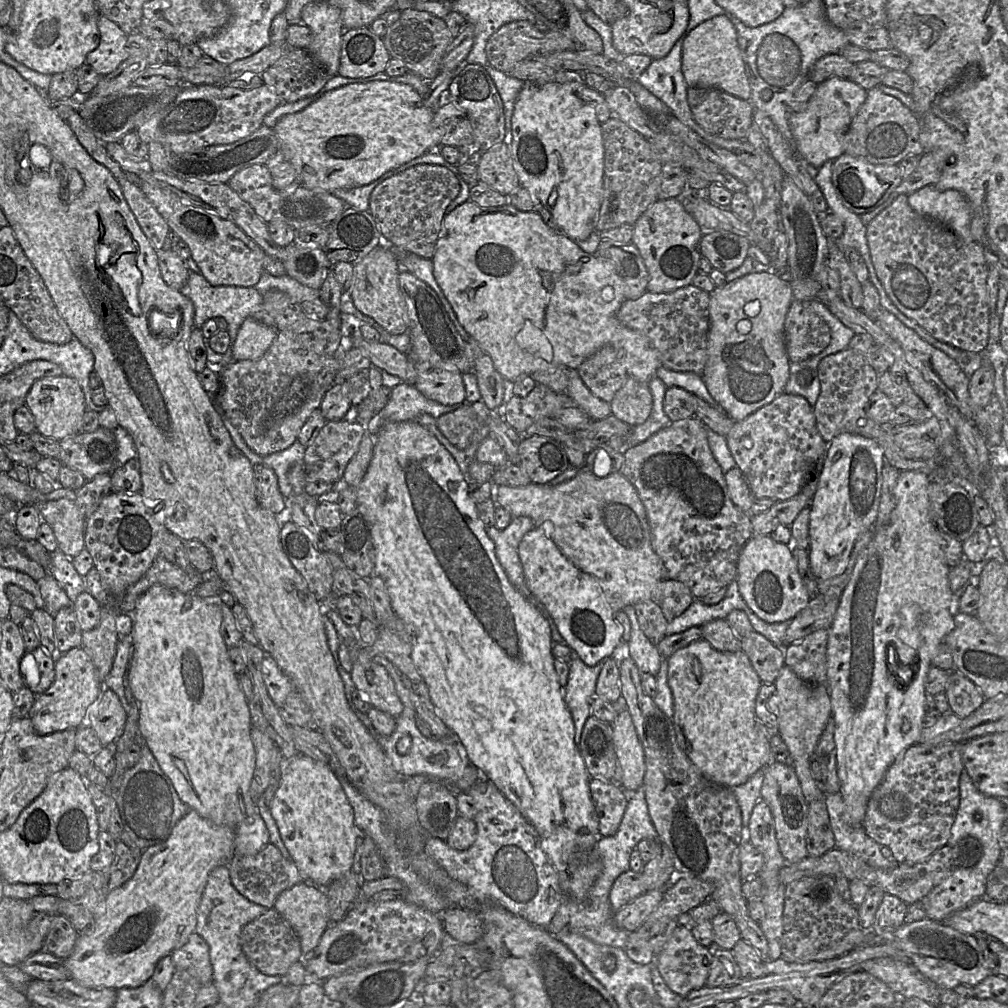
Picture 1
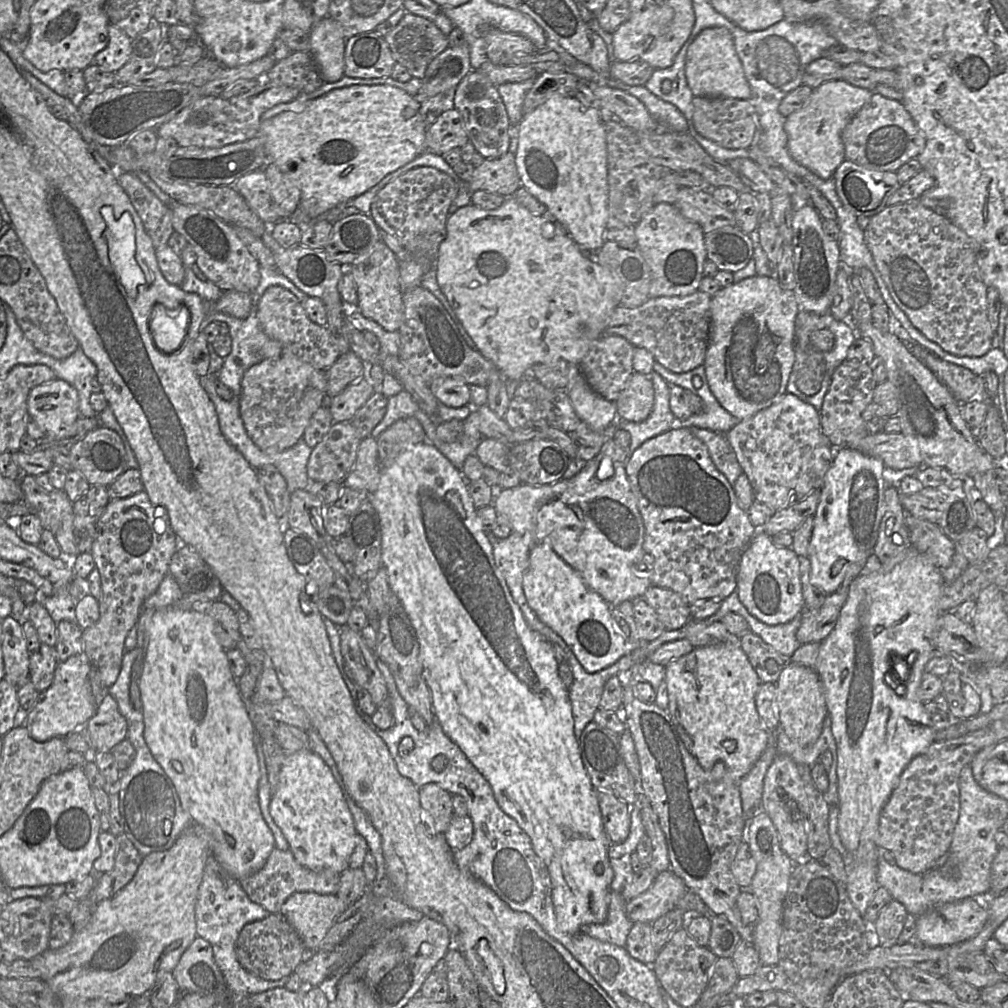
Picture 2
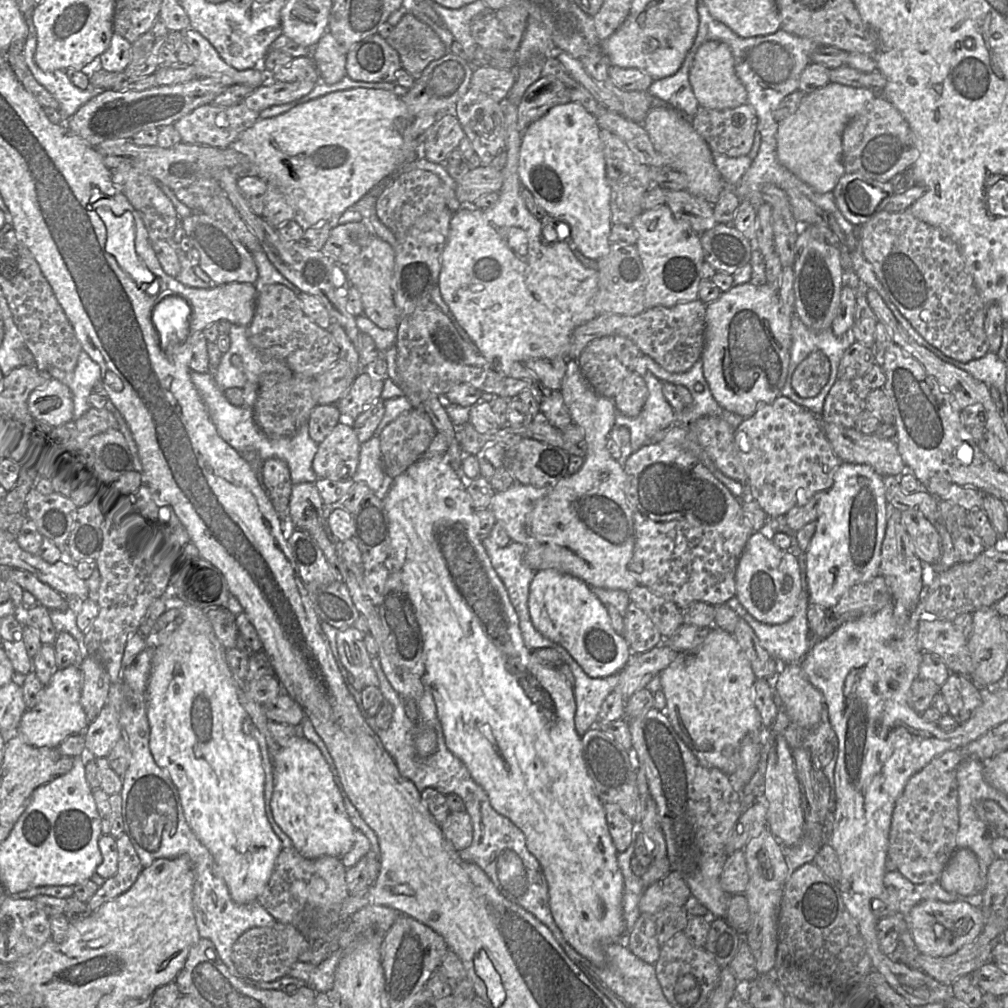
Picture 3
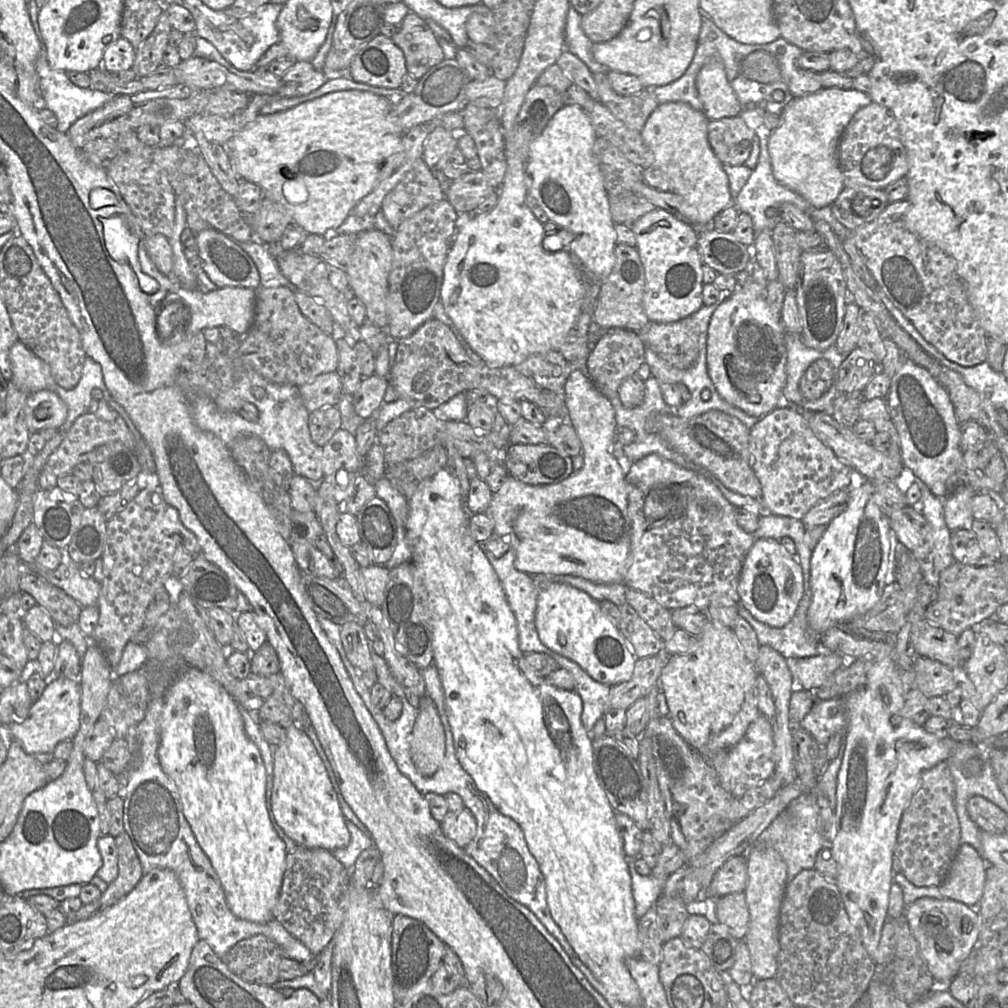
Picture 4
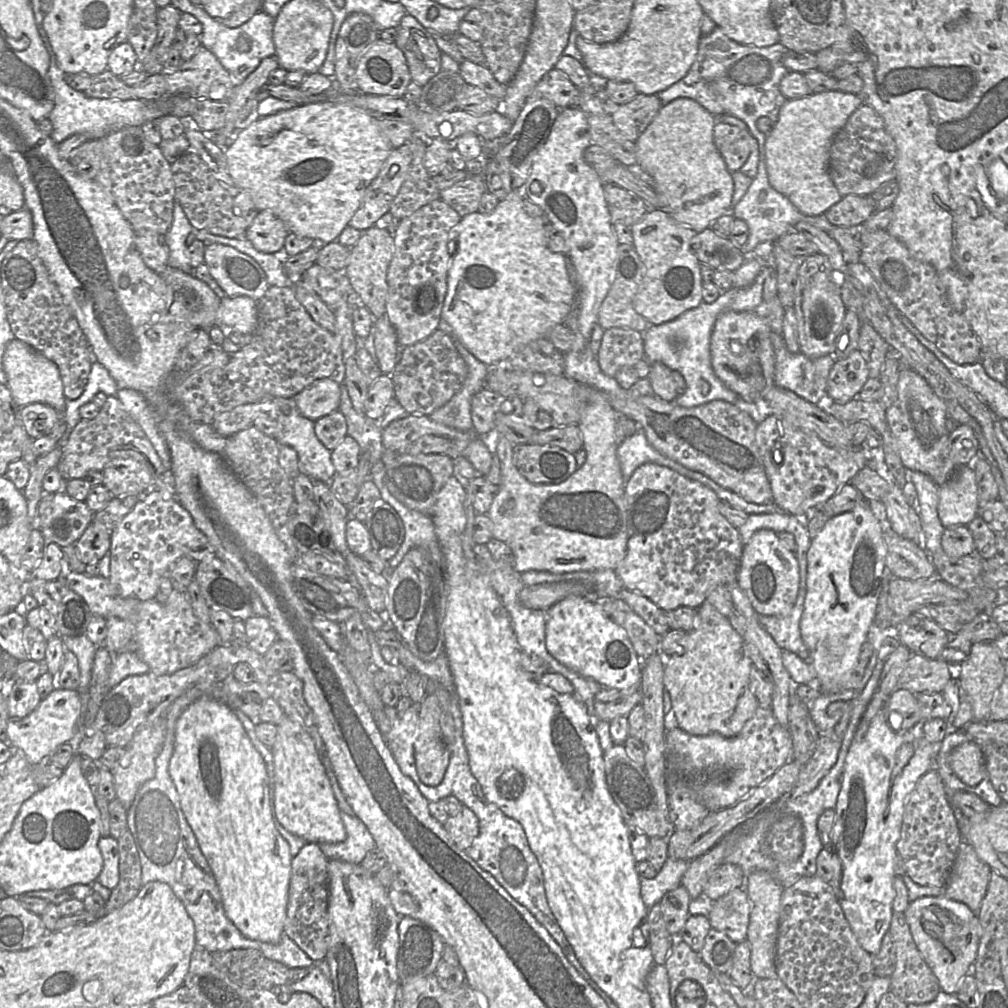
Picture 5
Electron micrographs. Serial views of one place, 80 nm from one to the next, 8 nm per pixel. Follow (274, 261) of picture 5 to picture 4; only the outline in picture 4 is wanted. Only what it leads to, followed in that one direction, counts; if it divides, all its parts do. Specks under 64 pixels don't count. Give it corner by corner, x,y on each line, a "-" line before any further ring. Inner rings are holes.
259,241
236,242
252,258
260,275
260,288
287,287
293,293
298,288
280,271
276,258

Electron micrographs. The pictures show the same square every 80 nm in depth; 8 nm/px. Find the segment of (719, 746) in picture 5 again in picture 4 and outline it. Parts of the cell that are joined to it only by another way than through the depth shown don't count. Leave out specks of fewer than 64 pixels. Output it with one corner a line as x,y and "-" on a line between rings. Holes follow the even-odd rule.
759,715
747,728
742,739
732,748
717,755
711,762
722,788
735,798
742,797
751,788
767,781
775,770
774,741
771,720

